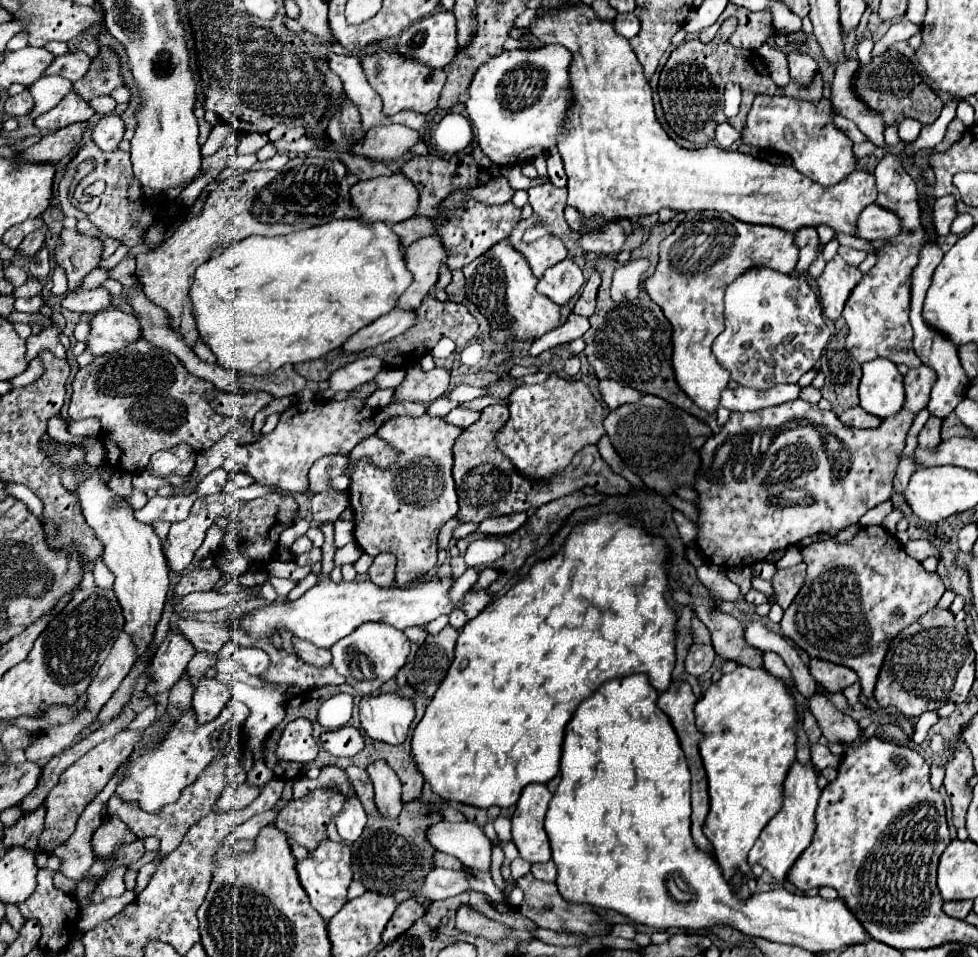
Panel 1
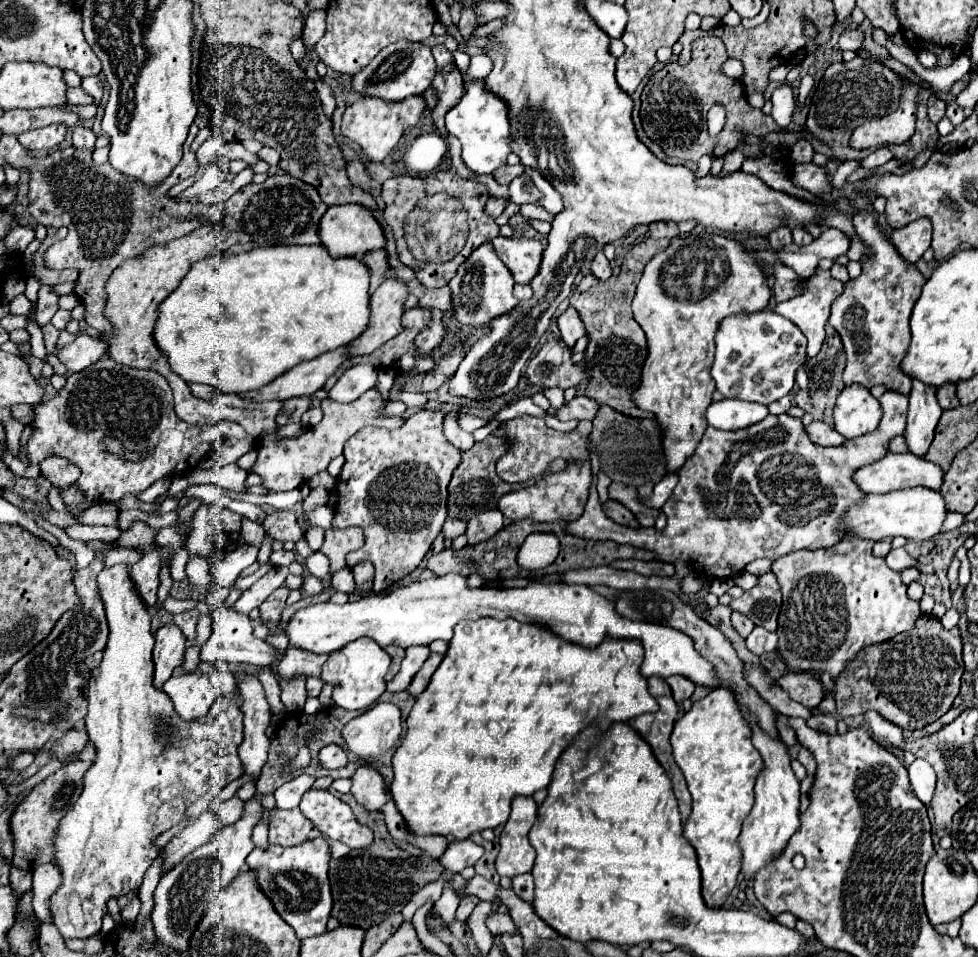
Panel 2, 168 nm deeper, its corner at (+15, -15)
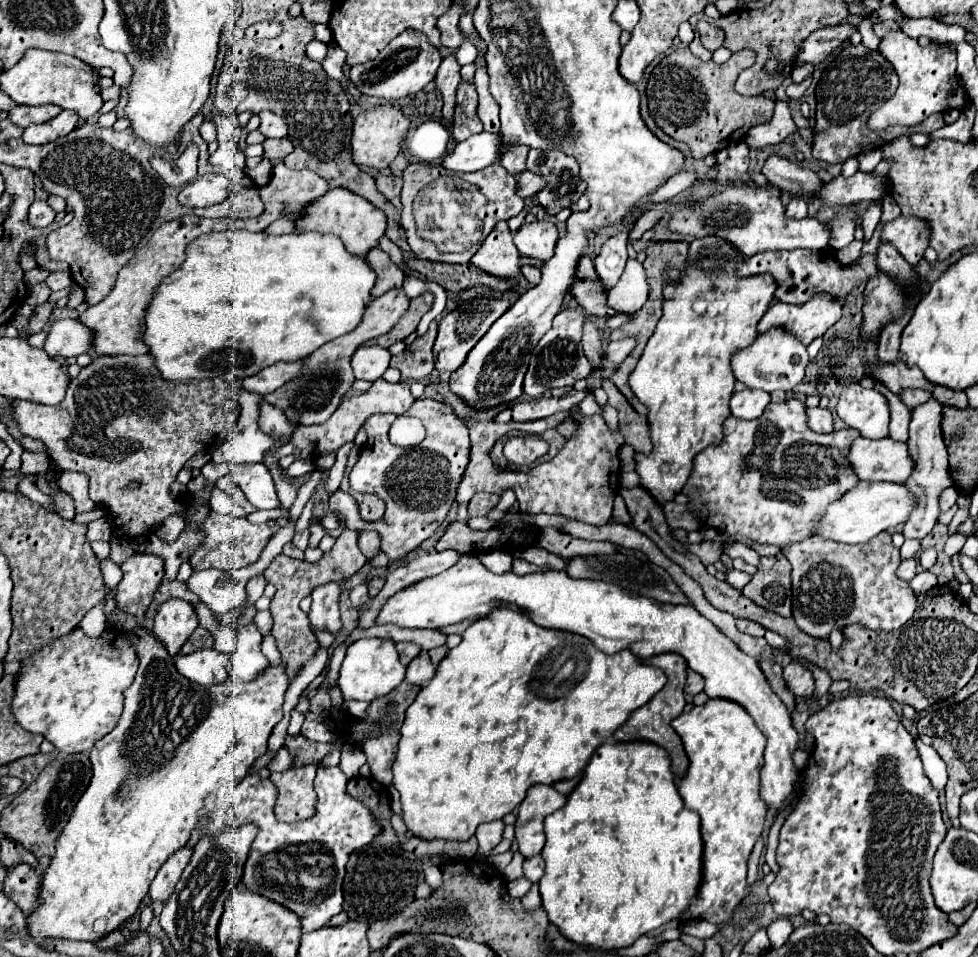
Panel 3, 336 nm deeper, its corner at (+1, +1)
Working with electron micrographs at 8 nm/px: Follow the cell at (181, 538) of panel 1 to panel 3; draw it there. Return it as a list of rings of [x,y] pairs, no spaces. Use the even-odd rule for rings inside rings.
[[[133,554],[123,566],[123,580],[115,600],[123,612],[143,616],[163,580],[163,558],[155,554]]]

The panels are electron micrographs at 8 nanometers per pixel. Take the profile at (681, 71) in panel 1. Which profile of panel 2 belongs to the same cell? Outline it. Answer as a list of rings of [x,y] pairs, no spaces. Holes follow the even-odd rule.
[[[717,36],[697,38],[691,44],[691,62],[681,66],[669,62],[663,70],[655,72],[643,88],[641,94],[641,120],[645,134],[663,148],[667,156],[697,162],[703,154],[723,156],[737,148],[745,136],[765,138],[769,132],[779,132],[771,116],[765,116],[761,110],[747,104],[743,86],[739,80],[727,78],[721,74],[721,64],[727,60],[727,52]],[[711,106],[725,106],[727,118],[719,136],[709,136],[707,132],[707,112]]]

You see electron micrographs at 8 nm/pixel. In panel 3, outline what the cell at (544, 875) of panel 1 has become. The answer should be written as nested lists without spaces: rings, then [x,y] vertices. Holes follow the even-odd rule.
[[[533,856],[533,858],[527,858],[525,864],[523,864],[523,872],[525,872],[525,878],[529,878],[531,882],[539,882],[545,874],[545,862],[541,856]]]

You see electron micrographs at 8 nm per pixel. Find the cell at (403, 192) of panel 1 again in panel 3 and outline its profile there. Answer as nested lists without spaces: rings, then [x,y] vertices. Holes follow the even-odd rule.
[[[331,188],[331,192],[323,196],[323,200],[315,200],[315,204],[307,208],[303,220],[297,220],[297,232],[315,230],[321,234],[335,234],[343,240],[347,252],[357,256],[365,256],[371,248],[375,248],[379,238],[385,234],[385,228],[387,228],[387,216],[379,208],[375,208],[363,196],[357,196],[343,188]]]

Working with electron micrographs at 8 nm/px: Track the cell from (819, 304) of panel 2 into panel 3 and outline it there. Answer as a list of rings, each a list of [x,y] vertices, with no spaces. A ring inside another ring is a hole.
[[[819,292],[805,304],[775,302],[759,322],[757,332],[765,332],[771,324],[785,324],[803,340],[803,344],[811,344],[817,336],[823,336],[841,314],[843,302],[827,292]]]

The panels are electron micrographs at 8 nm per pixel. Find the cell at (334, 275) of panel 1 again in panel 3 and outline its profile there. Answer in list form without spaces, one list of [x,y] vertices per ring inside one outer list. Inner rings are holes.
[[[247,230],[203,234],[189,244],[183,266],[159,284],[155,300],[151,300],[151,308],[147,310],[143,342],[147,342],[155,356],[163,378],[185,382],[231,372],[237,378],[247,378],[279,360],[303,360],[329,340],[357,328],[373,298],[371,288],[375,278],[377,274],[367,260],[349,254],[333,234],[295,232],[271,236]]]

